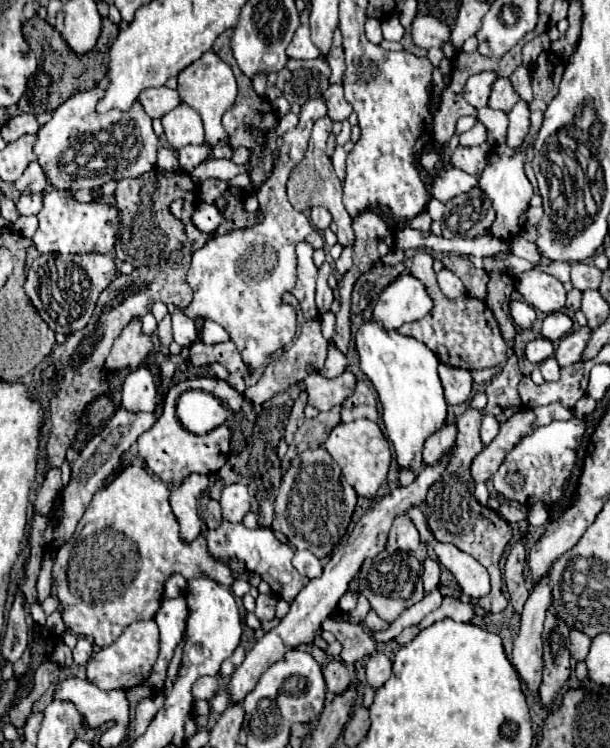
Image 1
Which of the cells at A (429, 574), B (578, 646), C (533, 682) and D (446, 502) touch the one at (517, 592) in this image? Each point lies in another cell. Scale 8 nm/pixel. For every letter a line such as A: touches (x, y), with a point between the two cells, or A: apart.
A: apart
B: apart
C: touches (525, 602)
D: touches (502, 576)

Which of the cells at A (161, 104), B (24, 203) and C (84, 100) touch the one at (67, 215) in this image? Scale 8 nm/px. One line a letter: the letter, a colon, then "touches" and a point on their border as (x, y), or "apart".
A: apart
B: touches (42, 205)
C: touches (64, 190)

